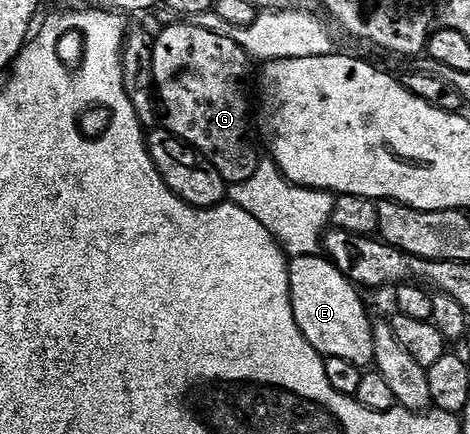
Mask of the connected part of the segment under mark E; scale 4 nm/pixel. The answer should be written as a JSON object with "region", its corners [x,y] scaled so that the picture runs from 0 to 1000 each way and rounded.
{"region":[[[694,588],[630,590],[617,601],[619,703],[649,781],[694,825],[736,825],[779,850],[798,834],[798,747],[764,684],[766,666]]]}

